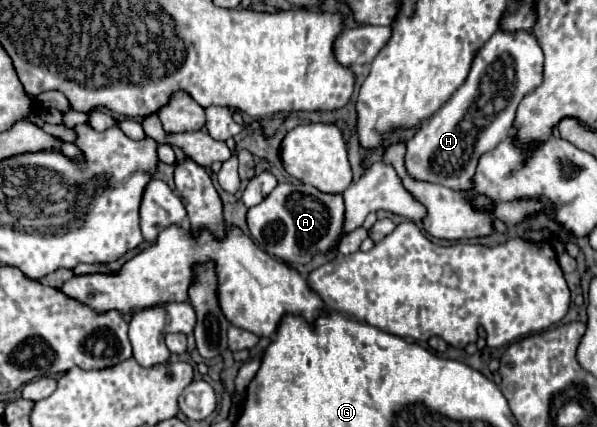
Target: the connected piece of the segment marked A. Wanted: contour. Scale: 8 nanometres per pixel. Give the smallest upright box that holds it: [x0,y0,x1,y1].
[248,183,344,267]

